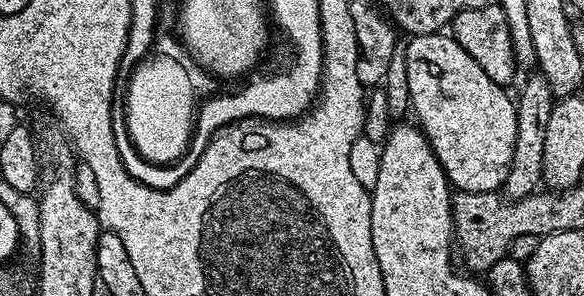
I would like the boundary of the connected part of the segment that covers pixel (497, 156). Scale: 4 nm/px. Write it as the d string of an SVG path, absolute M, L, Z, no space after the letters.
M447 32L418 33L406 45L406 79L410 83L410 109L432 144L434 155L440 160L449 186L459 191L497 192L510 171L514 155L516 107L508 98L505 86L494 83L486 71Z

